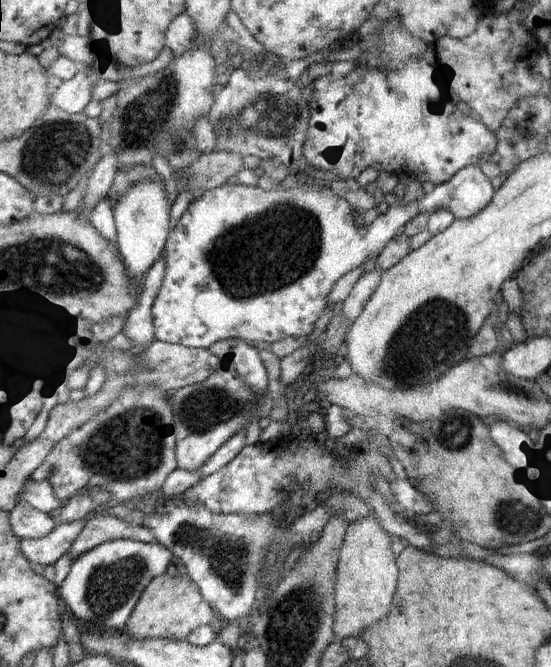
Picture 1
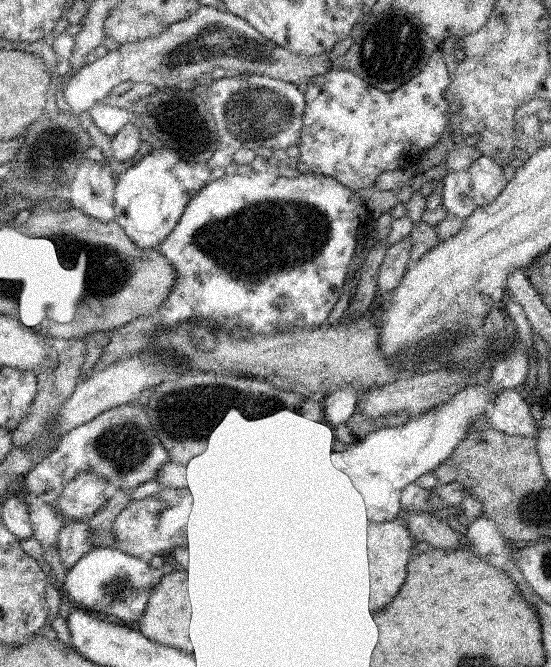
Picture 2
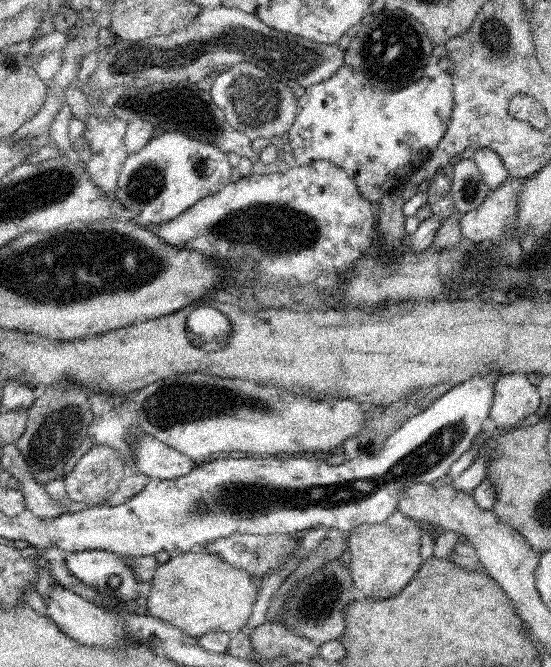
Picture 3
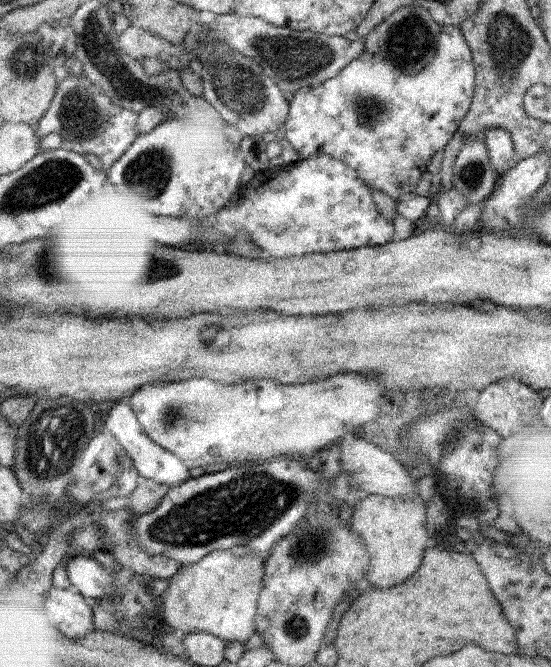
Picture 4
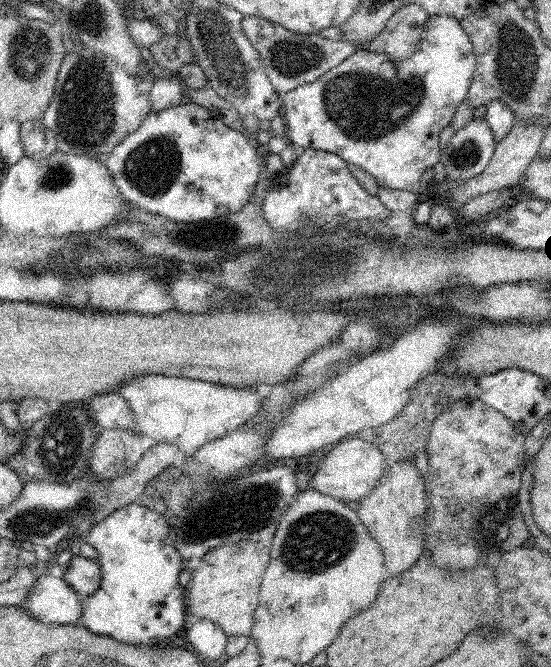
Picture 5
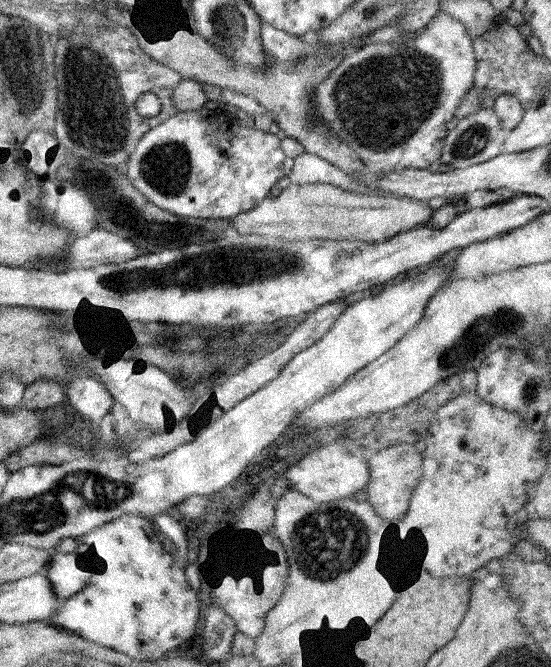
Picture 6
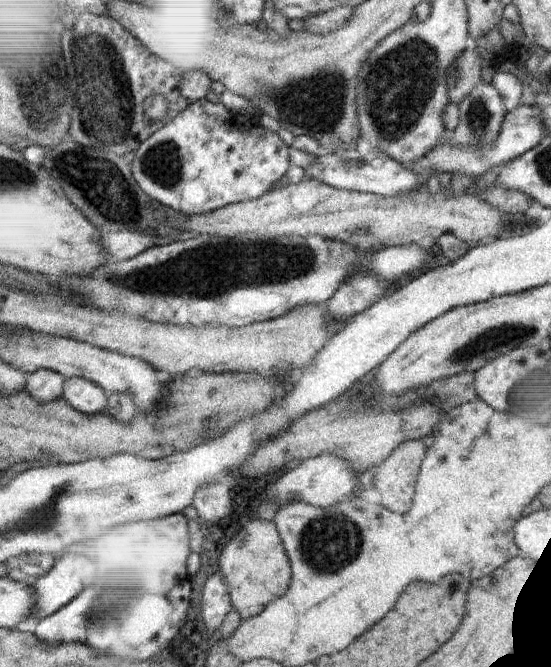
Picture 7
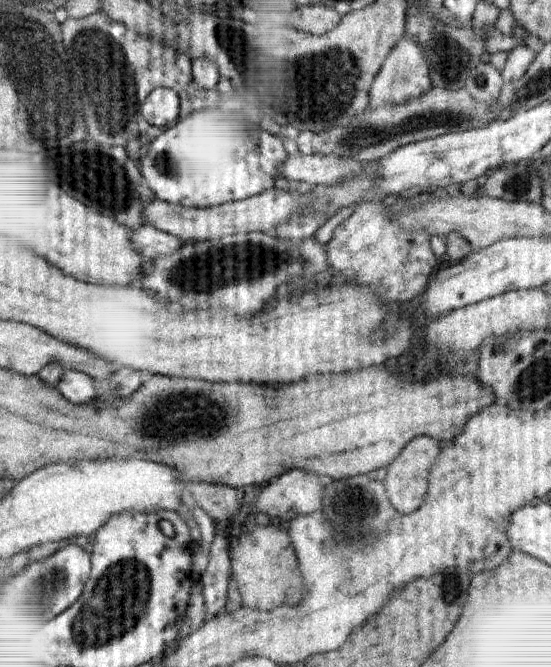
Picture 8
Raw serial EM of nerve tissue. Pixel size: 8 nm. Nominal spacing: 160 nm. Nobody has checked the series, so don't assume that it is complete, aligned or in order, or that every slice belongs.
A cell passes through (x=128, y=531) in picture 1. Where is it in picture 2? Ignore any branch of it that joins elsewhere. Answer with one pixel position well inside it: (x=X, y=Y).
(x=102, y=523)

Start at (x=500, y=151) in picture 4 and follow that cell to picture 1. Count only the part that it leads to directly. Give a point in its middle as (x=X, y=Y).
(x=250, y=269)

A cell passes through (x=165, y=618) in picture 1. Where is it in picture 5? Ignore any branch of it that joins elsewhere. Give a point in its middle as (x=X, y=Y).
(x=226, y=586)

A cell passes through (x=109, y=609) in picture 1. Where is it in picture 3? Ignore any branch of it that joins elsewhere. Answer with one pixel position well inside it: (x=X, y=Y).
(x=94, y=567)

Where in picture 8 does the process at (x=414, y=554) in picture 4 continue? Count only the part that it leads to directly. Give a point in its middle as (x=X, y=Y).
(x=408, y=480)

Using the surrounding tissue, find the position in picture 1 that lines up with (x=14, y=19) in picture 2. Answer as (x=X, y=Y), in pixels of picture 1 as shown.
(x=23, y=21)

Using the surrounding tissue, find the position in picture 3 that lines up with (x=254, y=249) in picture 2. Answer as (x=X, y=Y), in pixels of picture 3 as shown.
(x=258, y=245)

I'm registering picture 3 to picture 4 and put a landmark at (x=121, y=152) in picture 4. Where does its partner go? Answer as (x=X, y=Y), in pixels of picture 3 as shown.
(x=124, y=153)

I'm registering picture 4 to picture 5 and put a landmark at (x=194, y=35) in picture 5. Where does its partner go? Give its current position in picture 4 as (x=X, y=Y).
(x=196, y=42)

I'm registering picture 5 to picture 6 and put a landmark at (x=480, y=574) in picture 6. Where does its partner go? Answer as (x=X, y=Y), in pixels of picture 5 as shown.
(x=489, y=579)

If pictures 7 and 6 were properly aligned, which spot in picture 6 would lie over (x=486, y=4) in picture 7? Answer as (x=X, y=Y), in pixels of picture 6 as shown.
(x=491, y=14)

